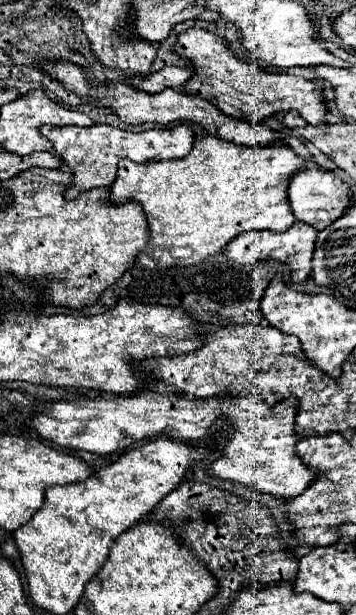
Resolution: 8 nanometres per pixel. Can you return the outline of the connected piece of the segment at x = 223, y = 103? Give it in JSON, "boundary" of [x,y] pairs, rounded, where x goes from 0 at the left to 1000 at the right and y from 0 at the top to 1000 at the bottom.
{"boundary":[[[539,46],[506,55],[494,85],[517,94],[534,94],[545,104],[545,124],[534,127],[534,133],[522,133],[517,146],[528,153],[556,153],[573,163],[607,169],[629,185],[652,192],[680,195],[697,192],[705,200],[728,200],[775,182],[831,179],[871,202],[916,198],[910,192],[916,172],[904,169],[899,156],[910,143],[904,133],[854,130],[843,124],[809,124],[809,120],[758,120],[713,104],[680,101],[640,81],[624,62],[562,46]]]}

